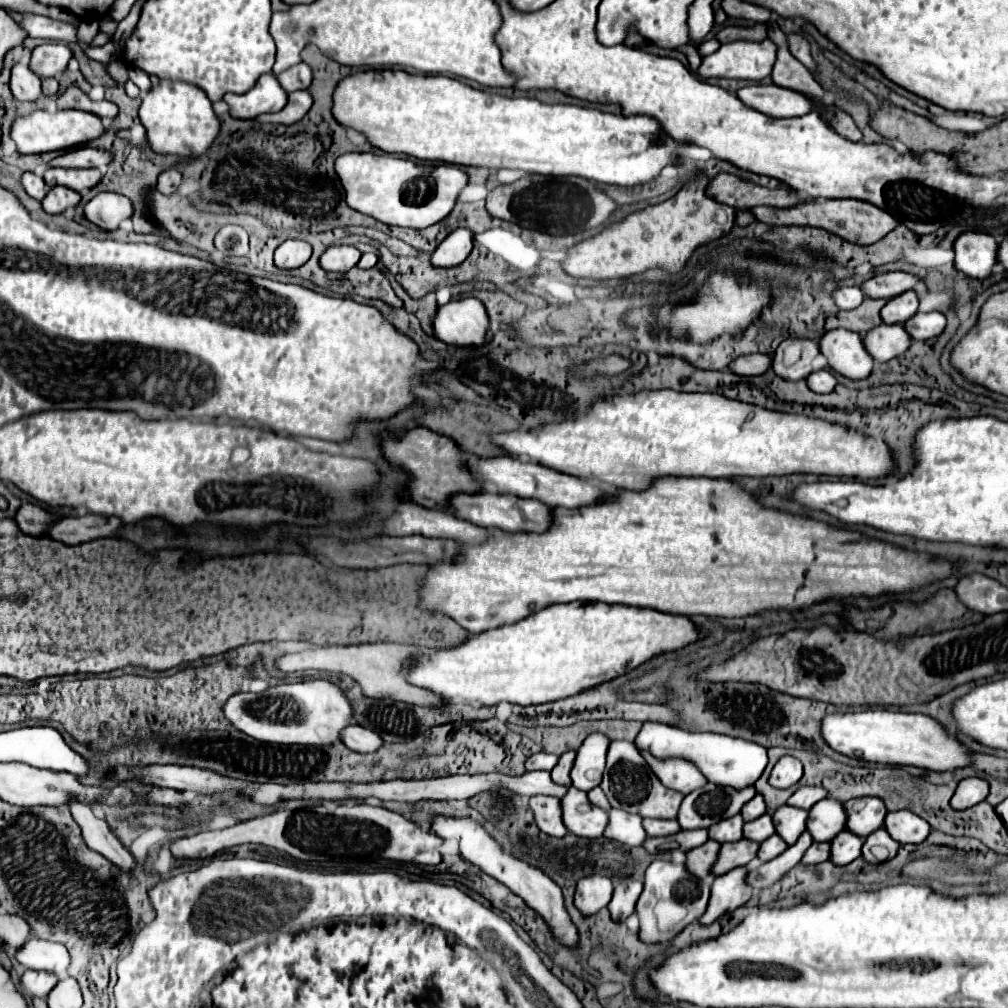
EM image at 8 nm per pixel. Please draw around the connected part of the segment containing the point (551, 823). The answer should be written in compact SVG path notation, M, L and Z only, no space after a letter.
M534 795L530 797L530 809L534 813L536 825L552 837L566 835L568 829L562 823L560 815L560 799L558 797L548 797L548 795Z

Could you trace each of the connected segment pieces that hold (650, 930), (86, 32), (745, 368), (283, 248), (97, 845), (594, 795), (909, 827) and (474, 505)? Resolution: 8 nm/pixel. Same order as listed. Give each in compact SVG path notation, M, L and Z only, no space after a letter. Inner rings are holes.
M654 861L646 869L644 889L636 903L636 913L640 919L638 937L642 943L666 943L678 931L682 931L688 923L698 921L708 905L710 887L700 887L700 879L690 875L684 865L676 865L670 861Z
M82 21L80 27L78 27L78 39L88 45L98 33L98 23L96 21Z
M744 355L744 357L736 357L728 369L736 375L762 375L766 369L770 367L770 357L768 355Z
M284 241L274 253L274 265L278 269L296 269L302 267L312 255L312 247L306 241Z
M70 799L68 803L72 817L76 819L76 823L82 829L82 837L86 841L86 845L104 855L112 865L120 867L122 871L130 873L136 867L136 859L132 857L132 853L122 845L122 841L112 833L112 829L108 827L108 823L104 819L98 819L92 813L92 807L88 803L82 803L78 799Z
M594 787L592 791L588 791L588 799L590 799L592 805L596 805L596 807L600 807L604 811L610 809L610 803L608 803L608 799L606 799L606 795L604 795L604 791L600 787Z
M912 811L886 813L884 829L900 845L922 843L930 833L930 825L924 819L920 819L918 815L912 815Z
M476 493L476 495L454 495L450 503L454 515L468 519L486 529L502 529L506 533L524 531L524 533L542 533L552 525L552 509L536 499L520 499L514 495L494 495L494 493Z

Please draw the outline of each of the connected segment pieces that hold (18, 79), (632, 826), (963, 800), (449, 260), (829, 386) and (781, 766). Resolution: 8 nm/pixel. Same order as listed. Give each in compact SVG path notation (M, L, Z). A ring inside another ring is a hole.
M16 63L16 67L12 69L10 89L16 101L36 101L42 95L40 77L32 75L30 67L24 63Z
M610 809L604 837L616 839L618 843L626 843L626 845L634 847L634 845L642 845L642 841L648 835L644 833L640 815L632 815L632 813L620 811L620 809Z
M970 777L970 779L962 779L956 787L956 793L950 801L952 809L968 809L968 807L974 807L976 803L984 801L988 795L988 783L984 779L978 779L978 777Z
M456 229L432 253L432 265L434 267L442 267L442 269L460 265L472 251L472 237L474 237L472 231Z
M826 369L810 373L806 377L806 383L808 383L808 389L814 391L814 393L830 393L836 387L834 375L830 371L826 371Z
M782 757L770 775L770 785L776 789L788 789L792 785L796 785L802 777L802 767L800 761L794 757Z

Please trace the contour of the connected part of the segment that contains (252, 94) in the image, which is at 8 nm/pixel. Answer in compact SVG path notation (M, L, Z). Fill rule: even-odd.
M272 73L262 75L248 93L224 95L234 119L256 119L262 113L276 113L286 105L286 99L286 91L280 87L280 83L276 83Z

